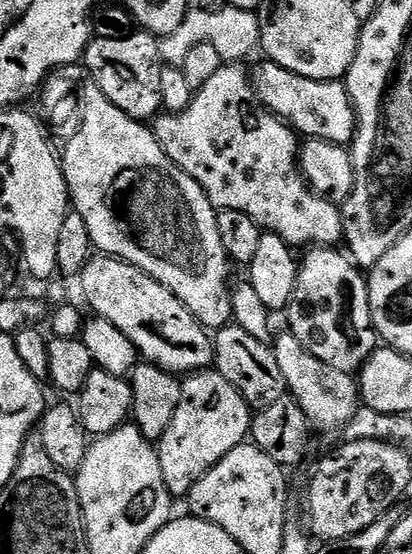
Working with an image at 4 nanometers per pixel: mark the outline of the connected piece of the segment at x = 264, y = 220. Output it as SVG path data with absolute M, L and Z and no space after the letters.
M228 62L193 95L192 104L175 114L160 114L151 125L162 150L210 198L217 210L238 210L250 218L264 232L282 237L293 249L304 250L309 246L336 246L344 238L344 217L341 209L331 200L316 195L308 187L300 170L298 136L280 117L269 112L256 98L250 83L249 69L240 62Z

